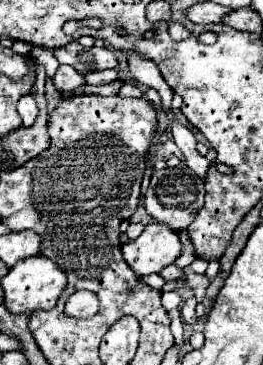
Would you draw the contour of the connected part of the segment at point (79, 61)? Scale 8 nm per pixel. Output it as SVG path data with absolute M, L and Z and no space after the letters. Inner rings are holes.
M73 40L61 48L55 48L55 58L59 64L69 64L81 74L85 74L89 70L105 70L105 68L117 66L117 58L111 50L97 48L97 46L85 48L77 40Z

